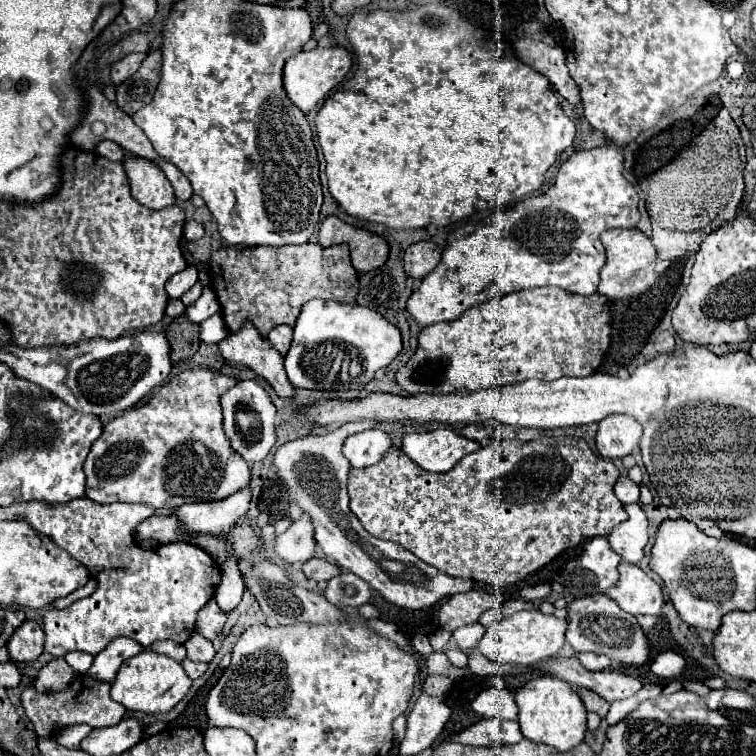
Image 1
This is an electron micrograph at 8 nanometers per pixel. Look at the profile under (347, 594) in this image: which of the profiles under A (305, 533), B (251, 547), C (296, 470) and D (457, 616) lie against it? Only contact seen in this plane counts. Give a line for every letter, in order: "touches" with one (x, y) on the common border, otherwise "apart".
A: apart
B: touches (329, 601)
C: touches (361, 579)
D: apart

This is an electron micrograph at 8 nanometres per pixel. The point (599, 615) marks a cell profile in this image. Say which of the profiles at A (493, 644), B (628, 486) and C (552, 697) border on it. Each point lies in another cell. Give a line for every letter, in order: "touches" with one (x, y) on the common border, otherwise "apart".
A: touches (566, 629)
B: apart
C: apart

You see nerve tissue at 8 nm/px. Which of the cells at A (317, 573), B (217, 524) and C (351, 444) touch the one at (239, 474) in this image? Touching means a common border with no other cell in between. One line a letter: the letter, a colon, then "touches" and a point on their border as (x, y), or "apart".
A: apart
B: touches (213, 500)
C: apart

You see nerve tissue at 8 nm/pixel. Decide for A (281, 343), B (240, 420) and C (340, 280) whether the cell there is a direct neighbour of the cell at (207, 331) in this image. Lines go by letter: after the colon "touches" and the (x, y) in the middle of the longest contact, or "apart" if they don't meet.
A: apart
B: apart
C: touches (223, 322)

